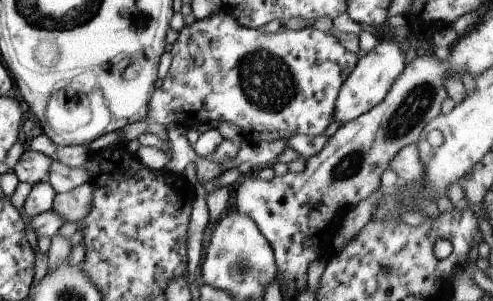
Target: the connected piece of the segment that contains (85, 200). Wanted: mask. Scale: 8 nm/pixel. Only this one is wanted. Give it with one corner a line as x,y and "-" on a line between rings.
83,182
80,186
65,193
55,193
52,210
66,222
81,221
91,209
92,184

